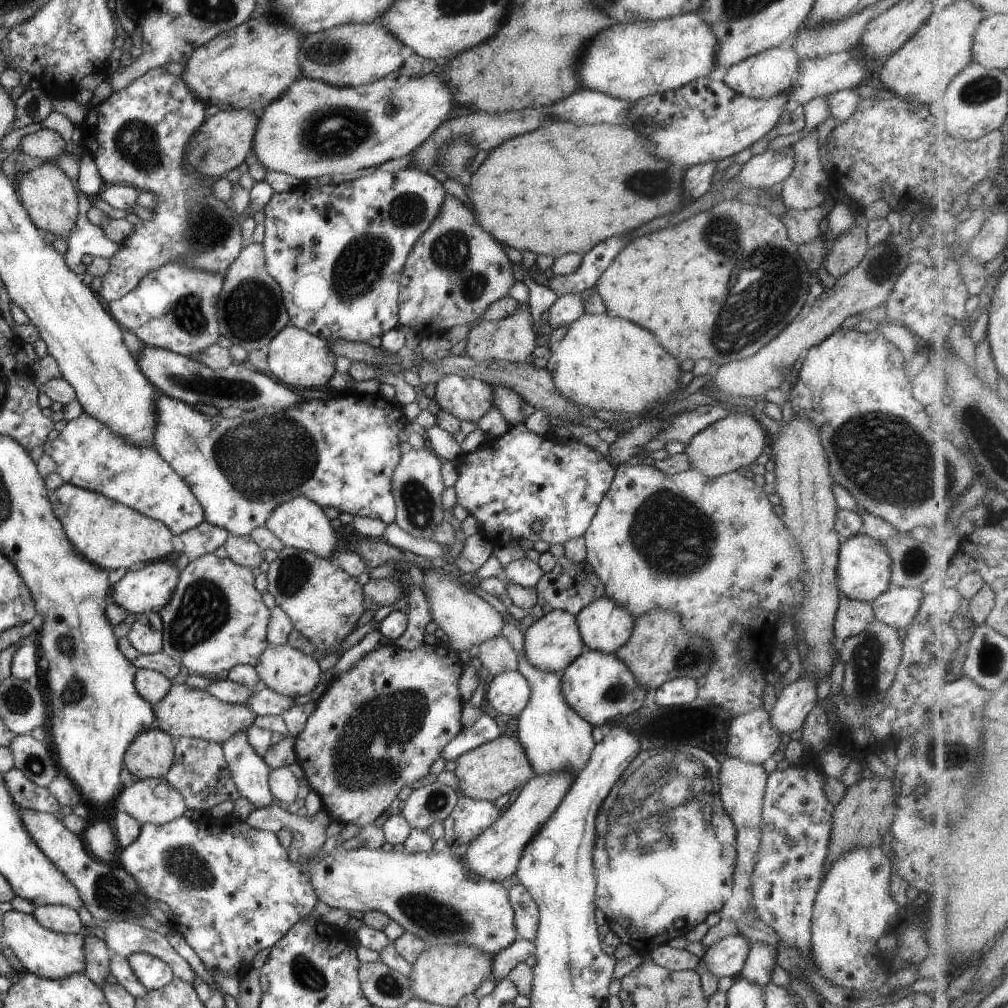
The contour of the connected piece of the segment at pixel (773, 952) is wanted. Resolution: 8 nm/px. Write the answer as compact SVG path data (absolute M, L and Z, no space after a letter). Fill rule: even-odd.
M756 941L751 944L748 958L741 970L742 977L762 986L770 983L772 971L777 965L777 948L767 942Z

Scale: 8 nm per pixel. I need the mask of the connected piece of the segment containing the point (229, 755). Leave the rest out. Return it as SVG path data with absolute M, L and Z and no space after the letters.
M235 732L221 745L241 796L257 808L274 803L275 797L269 787L269 774L272 768L266 764L263 756L254 751L248 741L248 733Z

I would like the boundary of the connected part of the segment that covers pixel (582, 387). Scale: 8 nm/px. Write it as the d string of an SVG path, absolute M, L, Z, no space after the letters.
M584 312L568 327L564 338L552 348L546 368L554 379L555 387L576 405L588 406L594 411L604 409L642 415L654 402L666 399L680 388L683 374L680 362L658 342L657 336L639 324L607 313L591 315Z

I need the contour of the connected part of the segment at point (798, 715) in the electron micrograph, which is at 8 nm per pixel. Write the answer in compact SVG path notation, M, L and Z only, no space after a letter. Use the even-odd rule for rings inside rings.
M803 674L795 682L783 688L774 708L769 712L773 727L786 734L803 728L807 714L817 701L817 683L814 677Z

